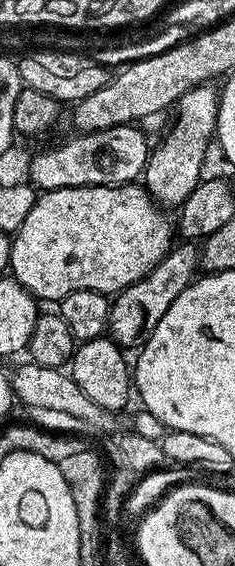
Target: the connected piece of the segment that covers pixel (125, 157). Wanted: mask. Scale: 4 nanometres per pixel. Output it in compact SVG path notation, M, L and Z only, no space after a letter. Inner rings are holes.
M137 125L74 134L74 139L45 147L29 163L28 182L42 192L68 187L116 187L142 178L151 143Z

